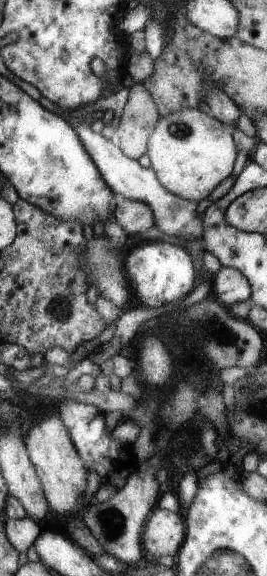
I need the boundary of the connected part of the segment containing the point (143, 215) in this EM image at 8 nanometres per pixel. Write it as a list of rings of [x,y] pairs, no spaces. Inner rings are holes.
[[[121,198],[114,214],[116,222],[129,235],[139,235],[155,226],[152,209],[144,202]]]

